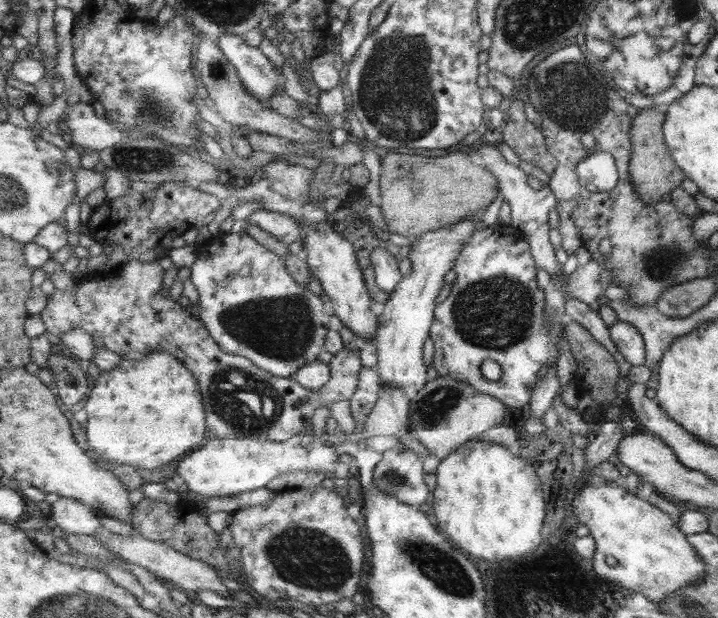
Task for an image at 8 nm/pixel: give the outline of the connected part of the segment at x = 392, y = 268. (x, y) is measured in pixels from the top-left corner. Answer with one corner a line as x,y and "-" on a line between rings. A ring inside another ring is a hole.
377,246
371,250
371,262
376,273
375,286
390,296
393,295
404,278
399,270
399,260
389,250

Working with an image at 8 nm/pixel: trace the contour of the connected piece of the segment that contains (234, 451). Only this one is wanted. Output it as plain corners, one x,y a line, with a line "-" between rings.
295,435
286,441
264,438
215,438
207,440
200,448
183,456
177,468
178,481
184,489
204,497
237,496
241,492
265,488
269,482
287,472
317,472
332,478
333,463
345,458
329,443
318,448
305,447
305,435

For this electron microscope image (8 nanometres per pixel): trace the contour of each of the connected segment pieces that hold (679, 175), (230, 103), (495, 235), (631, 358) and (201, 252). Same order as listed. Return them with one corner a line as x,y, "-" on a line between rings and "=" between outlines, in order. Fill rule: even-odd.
643,107
643,109
638,109
638,113
629,124
631,154
629,154
627,168
629,168
629,179
633,183
633,189
635,189
637,197
643,203
649,202
651,204
659,201
663,194
667,194
673,188
679,187
684,179
682,170
674,163
669,154
669,149
667,149
665,141
663,141
661,130
663,120
665,120
663,107
=
203,36
196,49
196,67
202,82
208,91
209,97
214,101
214,110
225,121
231,125
245,126
250,131
265,132
273,134
273,136
281,136
281,138
289,138
299,142
321,142
321,134
316,129
307,128
299,121
287,118
278,114
272,108
267,108
261,100
257,100
247,86
243,84
238,76
236,69
227,55
219,47
219,43
215,42
209,36
=
495,224
493,226
485,227
483,229
475,231
475,234
471,235
471,241
467,243
467,246
463,247
463,251
459,253
459,259
455,261
454,268
452,269
456,273
456,279
453,282
453,288
450,295
446,300
437,305
435,308
435,318
433,327
430,333
430,338
434,343
434,355
432,364
437,370
437,374
443,376
450,376
453,379
467,381
475,387
475,389
491,394
497,398
500,398
502,402
505,402
510,408
520,409
525,404
530,404
531,394
533,394
535,386
537,386
539,372
543,368
549,368
555,364
557,360
558,340
561,336
564,336
564,326
566,323
565,319
559,320
559,323
547,323
547,294
546,289
542,290
539,288
539,280
537,280
537,272
539,268
531,253
531,244
525,240
525,237
521,234
519,229
516,229
511,224
507,226
501,226
-
487,359
493,359
499,364
503,365
503,378
499,382
489,382
483,378
481,374
481,365
=
617,319
609,325
609,335
612,342
618,347
621,356
630,365
643,364
645,360
645,346
639,330
631,323
=
219,231
210,241
196,246
197,262
191,266
191,281
199,295
197,314
223,351
246,356
259,368
271,371
275,376
290,378
299,368
314,363
321,356
330,332
331,316
325,312
323,298
297,284
285,270
283,257
259,244
246,232

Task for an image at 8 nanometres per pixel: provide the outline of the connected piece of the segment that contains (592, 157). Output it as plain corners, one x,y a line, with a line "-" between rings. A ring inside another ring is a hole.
592,151
578,163
576,171
583,188
591,192
607,192
618,181
614,158
605,151

